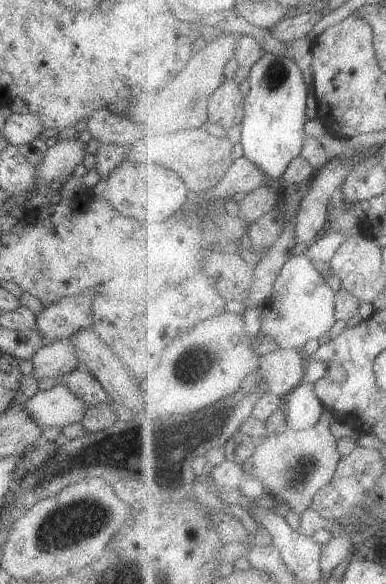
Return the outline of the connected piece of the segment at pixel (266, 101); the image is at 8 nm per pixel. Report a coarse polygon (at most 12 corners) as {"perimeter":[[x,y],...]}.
{"perimeter":[[294,56],[251,68],[246,157],[273,182],[309,138],[309,85]]}

